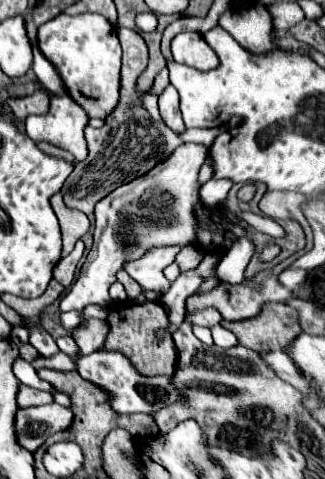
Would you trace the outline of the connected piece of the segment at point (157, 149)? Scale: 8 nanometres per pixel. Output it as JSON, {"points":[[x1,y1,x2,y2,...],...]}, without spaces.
{"points":[[136,34,136,52,130,54,130,60,122,62,120,74,120,102,118,108,106,118,104,126,98,130,86,130,88,158,84,162,72,162,74,170,62,186,64,202,70,208,78,208,86,216,94,216,94,206,122,182,130,182,138,174,146,174,154,164,158,164,170,150,182,144,182,140,162,122,154,122,148,110,142,108,140,98,144,94,160,94,166,84,150,86,146,92,138,90,138,78,146,70,146,44,142,36]]}

